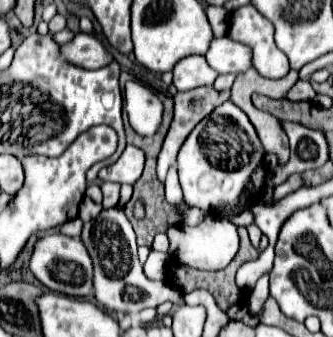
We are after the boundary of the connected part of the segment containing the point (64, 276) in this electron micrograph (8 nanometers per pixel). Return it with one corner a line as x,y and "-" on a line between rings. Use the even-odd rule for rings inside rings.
61,232
57,234
49,234
37,240
33,256
31,256
31,264
29,264
31,272
35,274
35,278
45,284
49,290
67,294
67,296
89,296
93,294
93,262
91,256
85,248
85,244
81,244
81,238
73,238
73,236
65,236

